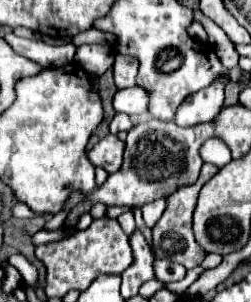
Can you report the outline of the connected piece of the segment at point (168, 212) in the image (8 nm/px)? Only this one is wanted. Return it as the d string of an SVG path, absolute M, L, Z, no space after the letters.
M203 164L201 168L201 174L199 174L199 180L195 184L189 184L189 186L183 186L183 188L177 188L173 194L167 196L167 208L161 216L161 220L155 224L153 228L153 242L155 242L155 250L157 250L157 256L159 258L173 258L175 262L183 264L185 268L195 268L203 262L205 254L203 248L197 244L195 236L193 236L193 210L195 210L195 204L197 204L197 196L199 196L199 190L203 188L203 184L207 180L211 180L215 174L219 172L217 166L213 164Z

